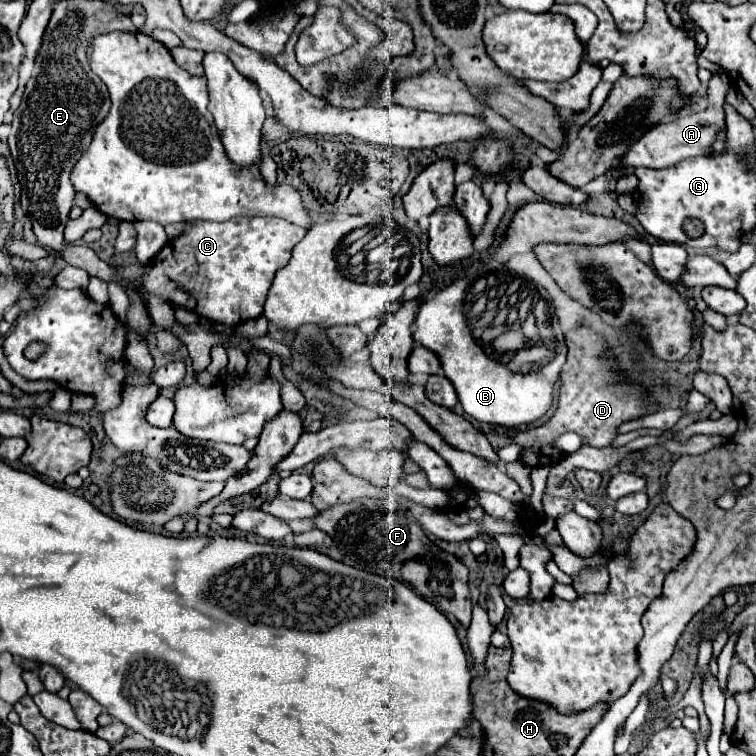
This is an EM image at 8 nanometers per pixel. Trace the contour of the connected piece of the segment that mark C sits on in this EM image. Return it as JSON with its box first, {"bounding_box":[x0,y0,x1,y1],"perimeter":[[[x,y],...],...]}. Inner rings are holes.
{"bounding_box":[144,216,306,326],"perimeter":[[[248,216],[230,218],[228,222],[190,222],[178,238],[166,242],[166,246],[146,264],[144,288],[152,296],[160,296],[174,308],[184,308],[214,324],[240,326],[246,320],[254,320],[262,314],[266,294],[274,280],[274,274],[290,260],[292,248],[304,238],[306,228],[300,228],[288,220],[276,216]]]}

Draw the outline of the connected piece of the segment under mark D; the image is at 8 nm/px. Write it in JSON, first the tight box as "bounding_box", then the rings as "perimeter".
{"bounding_box":[512,326,656,466],"perimeter":[[[582,326],[578,330],[572,330],[566,334],[566,346],[568,346],[568,360],[562,368],[562,390],[560,390],[560,402],[556,414],[538,428],[518,432],[512,442],[522,446],[522,462],[528,466],[544,466],[550,462],[556,462],[562,458],[558,450],[552,448],[552,440],[564,432],[576,432],[588,440],[590,446],[610,446],[610,442],[618,436],[618,426],[628,420],[636,420],[642,414],[656,412],[654,406],[648,406],[640,398],[638,386],[618,384],[618,366],[614,360],[614,354],[610,352],[610,346],[606,340]]]}

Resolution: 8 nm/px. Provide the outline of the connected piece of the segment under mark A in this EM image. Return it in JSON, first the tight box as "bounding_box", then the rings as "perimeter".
{"bounding_box":[620,74,728,168],"perimeter":[[[712,74],[707,87],[709,104],[704,112],[680,114],[676,120],[654,126],[636,144],[630,146],[628,154],[624,158],[620,158],[620,164],[626,166],[626,168],[638,168],[638,166],[668,168],[668,166],[678,164],[684,158],[704,156],[712,148],[712,144],[716,140],[716,134],[726,128],[726,122],[724,122],[724,96],[728,92],[728,84],[718,74]]]}

